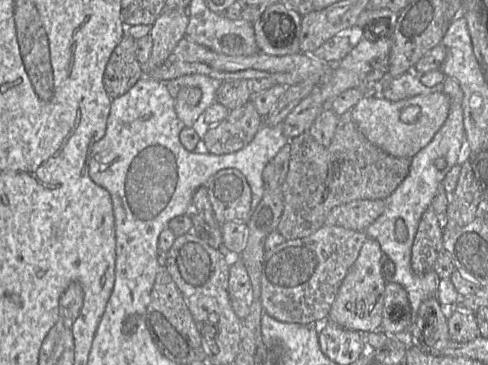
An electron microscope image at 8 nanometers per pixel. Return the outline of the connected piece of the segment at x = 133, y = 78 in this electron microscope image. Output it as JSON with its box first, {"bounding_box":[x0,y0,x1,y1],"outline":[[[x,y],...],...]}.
{"bounding_box":[104,33,145,99],"outline":[[[125,33],[112,52],[104,72],[104,86],[114,99],[125,94],[145,74],[136,57],[136,40]]]}

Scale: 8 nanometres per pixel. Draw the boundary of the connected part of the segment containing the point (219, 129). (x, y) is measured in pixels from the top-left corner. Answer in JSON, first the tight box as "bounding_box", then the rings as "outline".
{"bounding_box":[204,100,264,154],"outline":[[[252,100],[230,110],[228,116],[215,125],[210,125],[204,136],[209,153],[229,154],[246,147],[264,123]]]}

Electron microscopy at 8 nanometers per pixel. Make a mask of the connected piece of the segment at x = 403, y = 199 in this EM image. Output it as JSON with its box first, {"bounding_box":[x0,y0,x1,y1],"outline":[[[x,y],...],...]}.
{"bounding_box":[366,71,465,324],"outline":[[[407,71],[398,78],[388,78],[385,86],[379,85],[379,95],[390,101],[399,101],[417,95],[443,92],[450,101],[449,114],[442,127],[431,142],[412,159],[410,170],[402,183],[385,198],[385,211],[366,230],[368,237],[377,240],[383,253],[395,264],[395,273],[388,281],[401,285],[408,294],[412,324],[416,321],[420,305],[428,298],[437,297],[440,278],[434,270],[422,276],[416,275],[411,268],[411,249],[422,214],[431,206],[431,202],[447,173],[458,164],[462,157],[462,145],[465,138],[462,100],[463,92],[459,83],[451,77],[445,77],[434,87],[426,87],[420,81],[423,74]]]}

